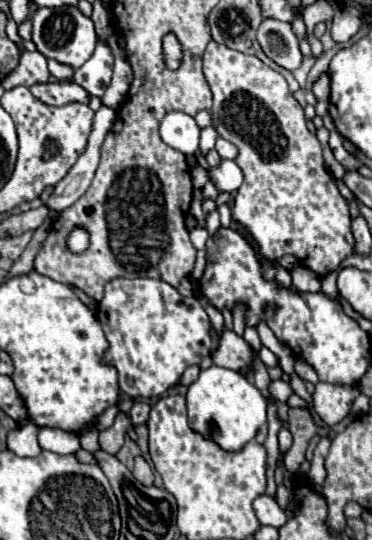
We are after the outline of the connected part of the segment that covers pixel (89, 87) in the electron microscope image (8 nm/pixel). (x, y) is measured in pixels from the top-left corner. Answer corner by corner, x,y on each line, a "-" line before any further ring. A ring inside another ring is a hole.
98,42
92,58
74,72
74,82
78,82
78,86
82,86
88,94
102,96
112,80
112,64
114,58
110,48
104,42

